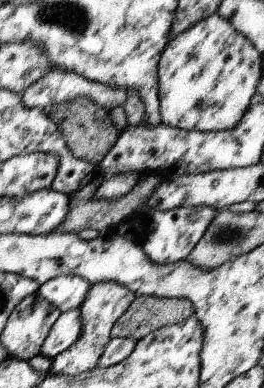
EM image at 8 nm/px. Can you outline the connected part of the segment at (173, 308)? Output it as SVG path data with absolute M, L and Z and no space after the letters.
M135 296L131 305L115 322L110 331L112 338L133 338L138 342L160 327L173 325L194 315L191 301L185 298Z

